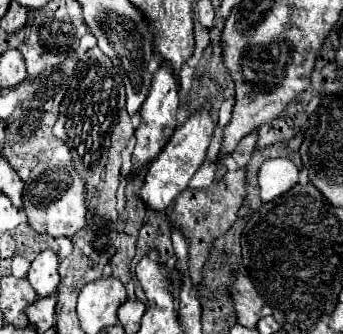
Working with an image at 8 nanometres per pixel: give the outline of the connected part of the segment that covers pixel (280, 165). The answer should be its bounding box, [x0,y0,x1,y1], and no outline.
[257,158,297,202]

